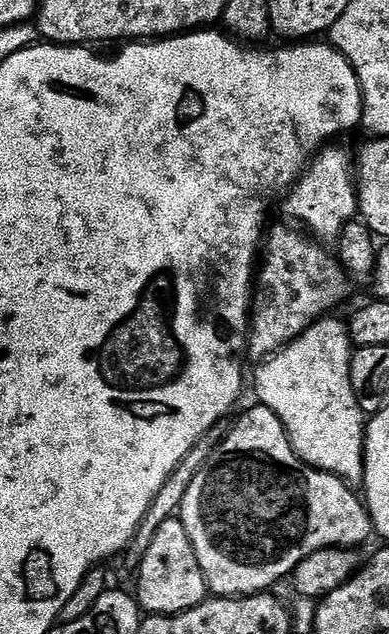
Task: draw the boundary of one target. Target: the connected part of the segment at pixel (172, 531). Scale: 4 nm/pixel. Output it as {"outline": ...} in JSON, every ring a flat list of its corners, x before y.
{"outline":[[180,516,169,517,159,526,159,531,155,531,151,547,147,547,147,555,141,560,141,567,136,570,135,577,137,604,149,615,182,613,207,600,205,576]]}

